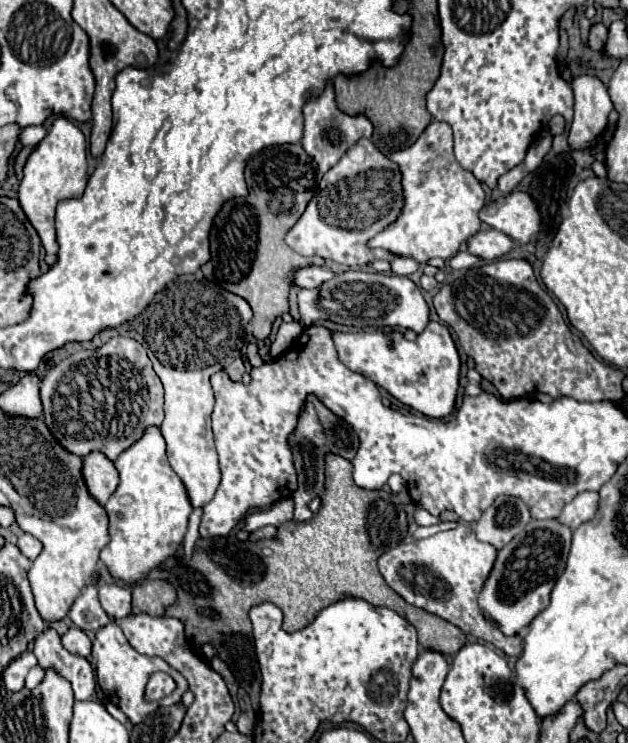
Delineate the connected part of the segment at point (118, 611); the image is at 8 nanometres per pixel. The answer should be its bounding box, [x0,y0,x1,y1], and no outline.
[99,583,131,619]

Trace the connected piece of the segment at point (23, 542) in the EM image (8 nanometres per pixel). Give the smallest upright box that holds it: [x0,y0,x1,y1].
[17,533,41,561]

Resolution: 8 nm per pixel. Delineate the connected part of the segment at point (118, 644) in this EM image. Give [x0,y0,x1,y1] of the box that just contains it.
[93,621,187,725]

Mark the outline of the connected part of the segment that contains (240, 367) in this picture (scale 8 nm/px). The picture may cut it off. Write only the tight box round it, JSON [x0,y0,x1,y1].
[225,359,245,381]

